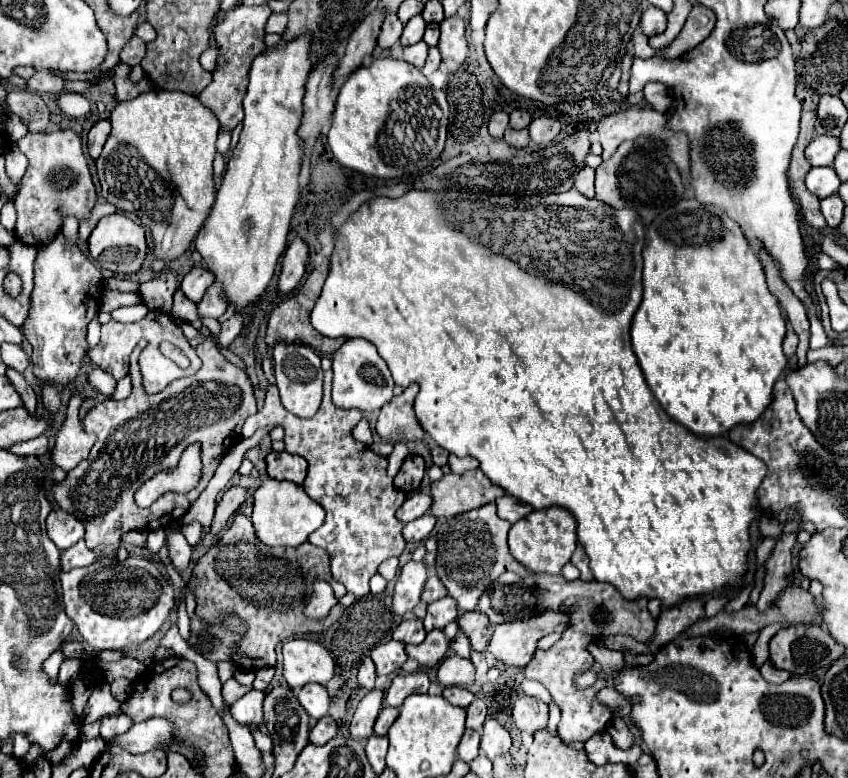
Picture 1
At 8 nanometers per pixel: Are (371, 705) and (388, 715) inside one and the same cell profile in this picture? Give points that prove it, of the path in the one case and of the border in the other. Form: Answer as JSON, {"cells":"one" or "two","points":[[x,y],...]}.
{"cells":"two","points":[[374,733],[374,724],[378,719],[379,713],[382,711],[383,705]]}

